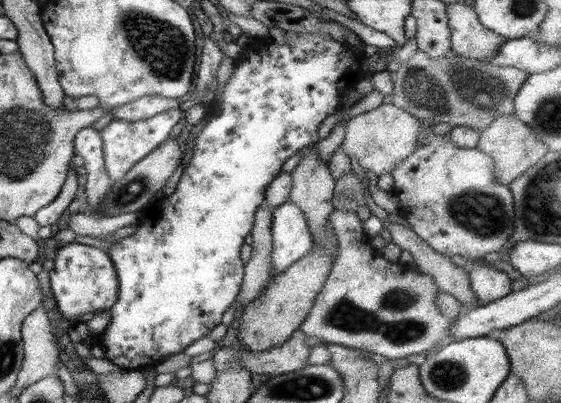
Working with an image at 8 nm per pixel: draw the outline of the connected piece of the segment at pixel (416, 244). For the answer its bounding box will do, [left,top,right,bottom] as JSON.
[383,221,478,304]

